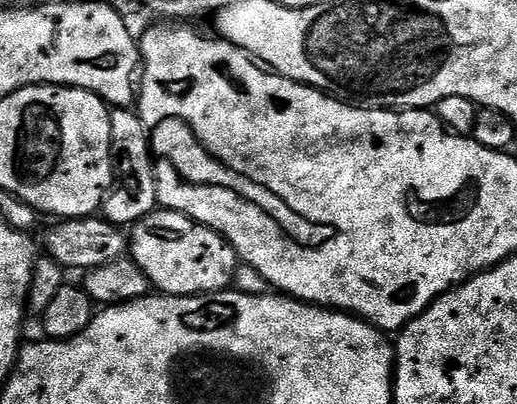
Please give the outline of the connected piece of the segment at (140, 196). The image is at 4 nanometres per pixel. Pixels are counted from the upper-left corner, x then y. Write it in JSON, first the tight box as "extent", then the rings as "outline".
{"extent":[101,108,159,228],"outline":[[[131,108],[111,110],[111,157],[118,185],[123,185],[127,198],[108,196],[101,207],[102,217],[114,226],[130,228],[157,209],[159,197],[155,183],[155,162],[151,158],[151,142],[147,139],[148,127]]]}

